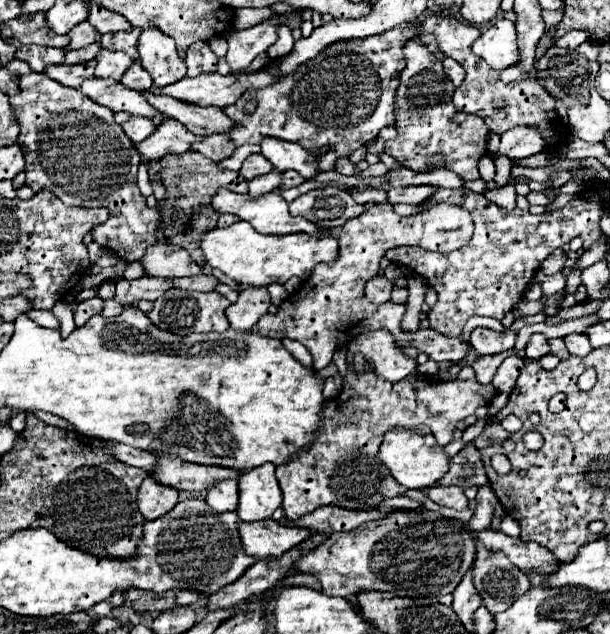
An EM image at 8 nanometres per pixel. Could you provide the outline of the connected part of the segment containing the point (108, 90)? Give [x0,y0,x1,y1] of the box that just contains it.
[80,78,164,126]

